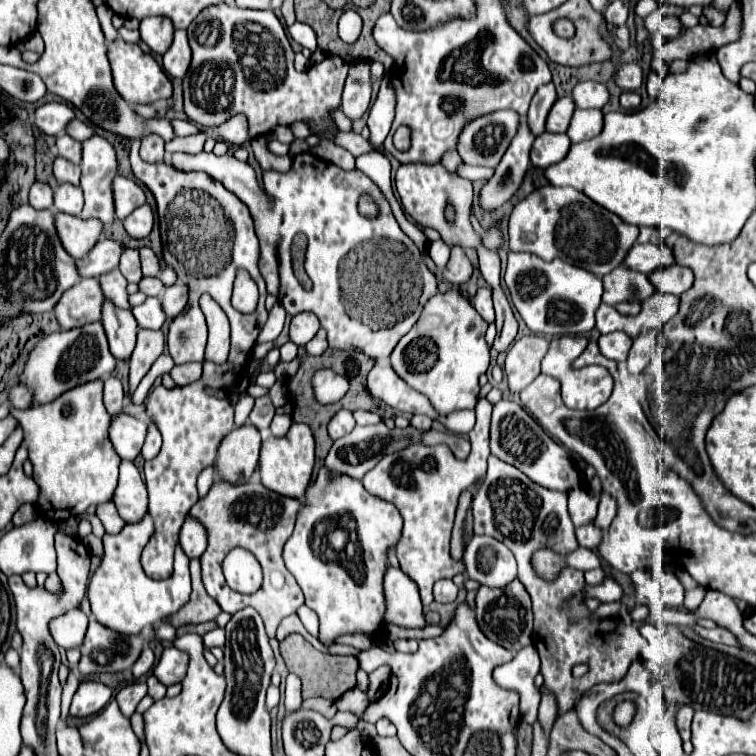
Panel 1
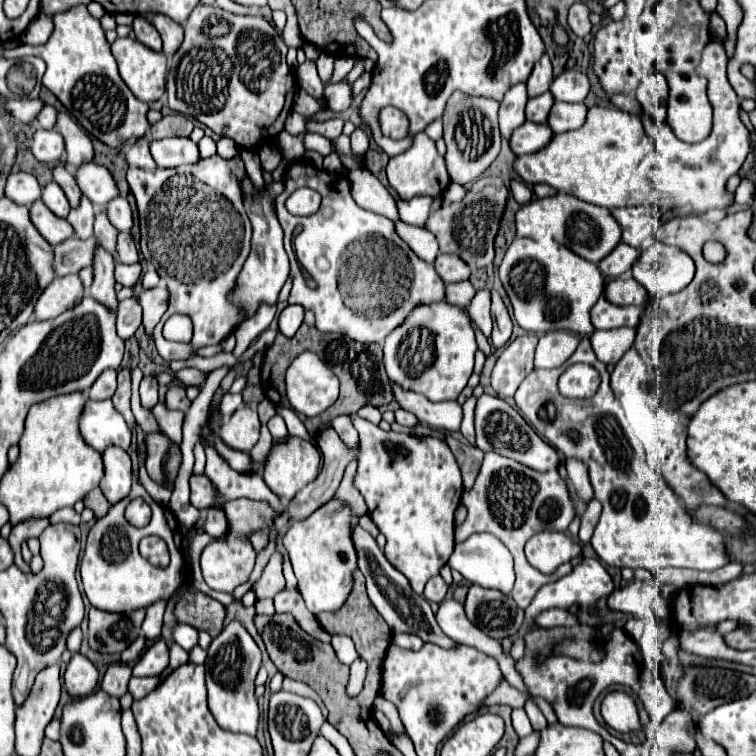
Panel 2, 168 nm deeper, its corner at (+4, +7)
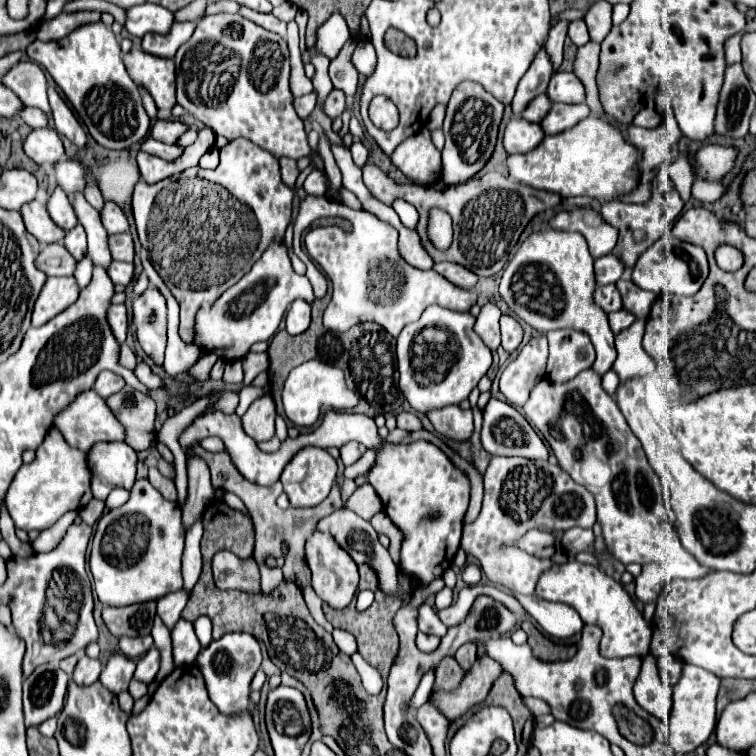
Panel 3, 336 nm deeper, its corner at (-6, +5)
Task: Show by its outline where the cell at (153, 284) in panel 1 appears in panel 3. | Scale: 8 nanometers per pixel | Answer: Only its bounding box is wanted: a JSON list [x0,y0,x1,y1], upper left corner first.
[108,262,134,286]

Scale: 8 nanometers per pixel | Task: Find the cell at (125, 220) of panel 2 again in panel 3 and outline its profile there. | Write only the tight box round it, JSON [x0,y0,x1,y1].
[100,202,130,234]

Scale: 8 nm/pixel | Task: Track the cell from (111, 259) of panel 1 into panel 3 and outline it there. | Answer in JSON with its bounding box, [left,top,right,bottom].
[36,244,76,276]

